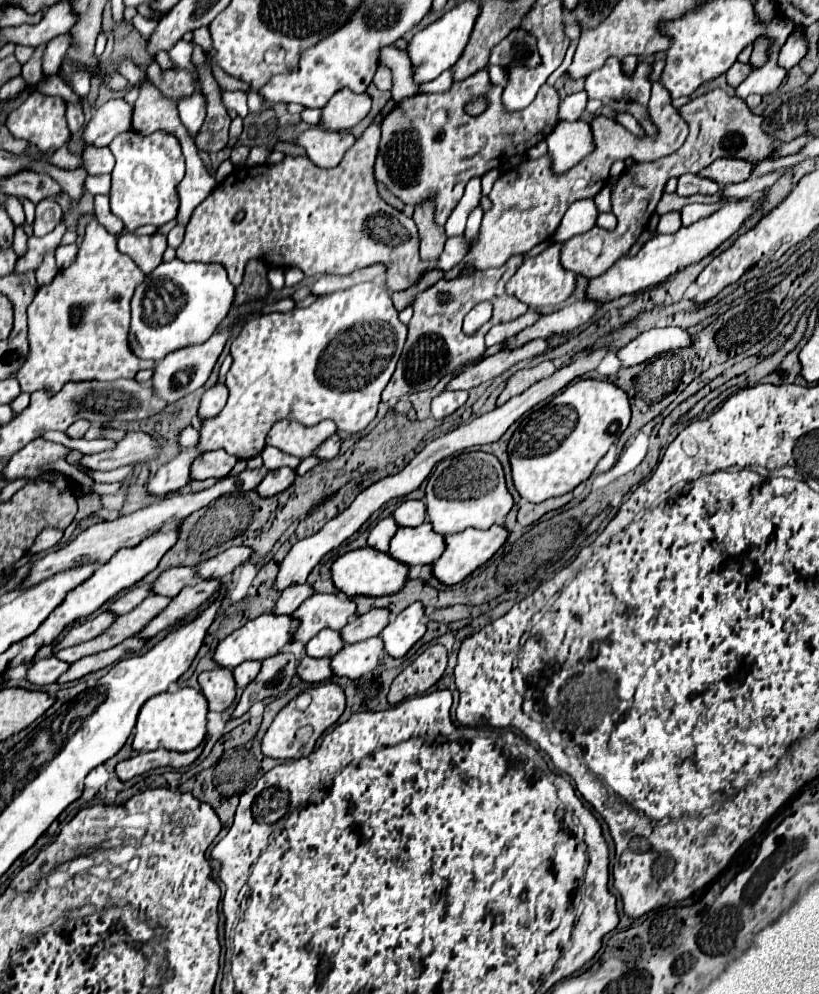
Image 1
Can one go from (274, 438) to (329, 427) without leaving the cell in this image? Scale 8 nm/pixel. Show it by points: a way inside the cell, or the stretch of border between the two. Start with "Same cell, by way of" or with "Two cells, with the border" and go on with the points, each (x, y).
Same cell, by way of (298, 438)

